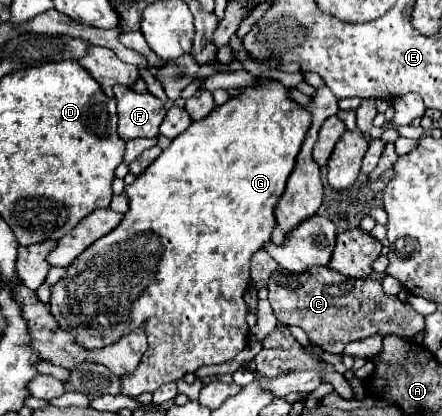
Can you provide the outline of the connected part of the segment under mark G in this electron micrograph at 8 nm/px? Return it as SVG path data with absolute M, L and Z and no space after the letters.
M258 78L260 86L258 88L242 88L242 96L238 98L230 98L226 104L214 108L206 120L198 120L192 122L188 126L186 132L182 132L178 138L172 140L172 144L168 146L168 150L164 150L156 162L152 162L136 180L134 184L126 186L124 192L128 196L128 212L124 214L122 222L104 238L96 240L88 250L84 250L64 272L64 276L52 286L52 298L50 298L50 314L60 322L60 328L64 328L66 332L72 332L74 340L78 346L86 348L86 350L98 350L104 348L116 340L120 340L122 336L126 336L128 332L142 328L148 334L148 350L144 352L144 358L140 360L140 364L136 366L136 370L132 374L124 374L120 378L120 392L124 396L136 398L142 392L154 392L156 388L160 388L166 382L172 380L180 380L184 374L198 370L204 364L224 364L228 360L232 360L240 350L244 350L246 346L246 338L248 338L248 324L246 324L246 314L248 314L248 306L244 302L244 292L250 284L250 258L254 252L258 252L264 242L270 240L272 230L274 230L274 206L280 198L280 194L284 192L286 180L296 164L296 156L300 152L300 146L306 138L306 132L310 128L310 120L312 116L300 108L296 102L290 100L288 96L288 88L282 86L280 82L274 80L266 80L266 78Z

